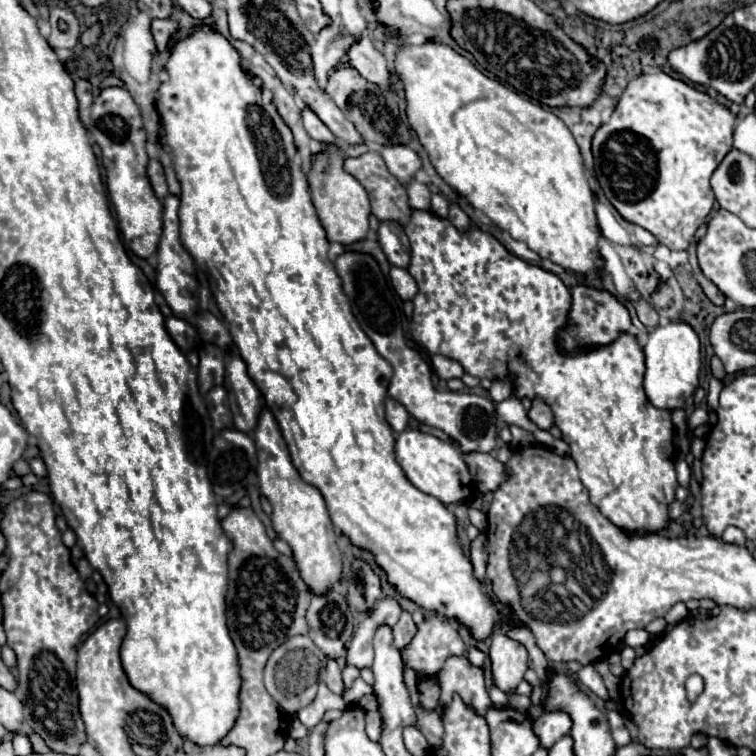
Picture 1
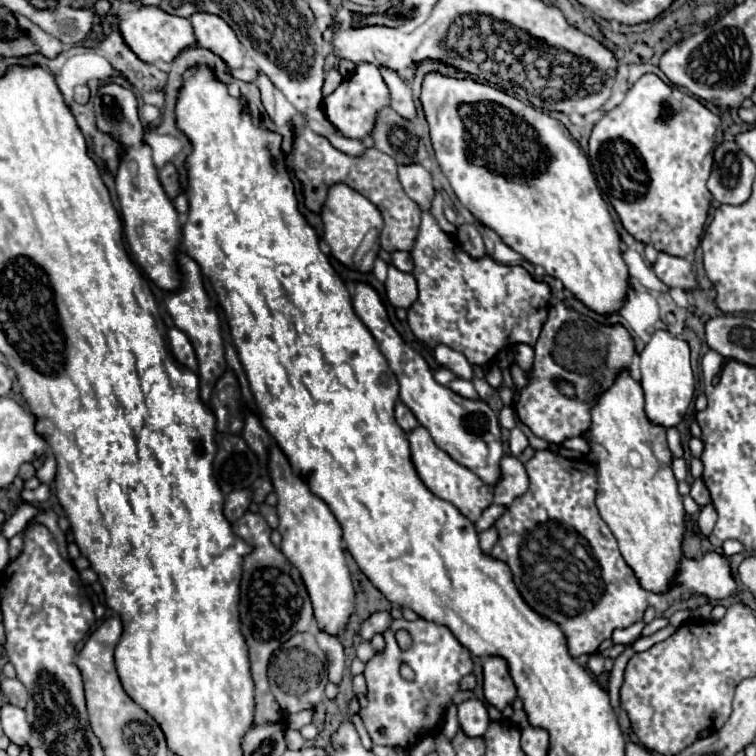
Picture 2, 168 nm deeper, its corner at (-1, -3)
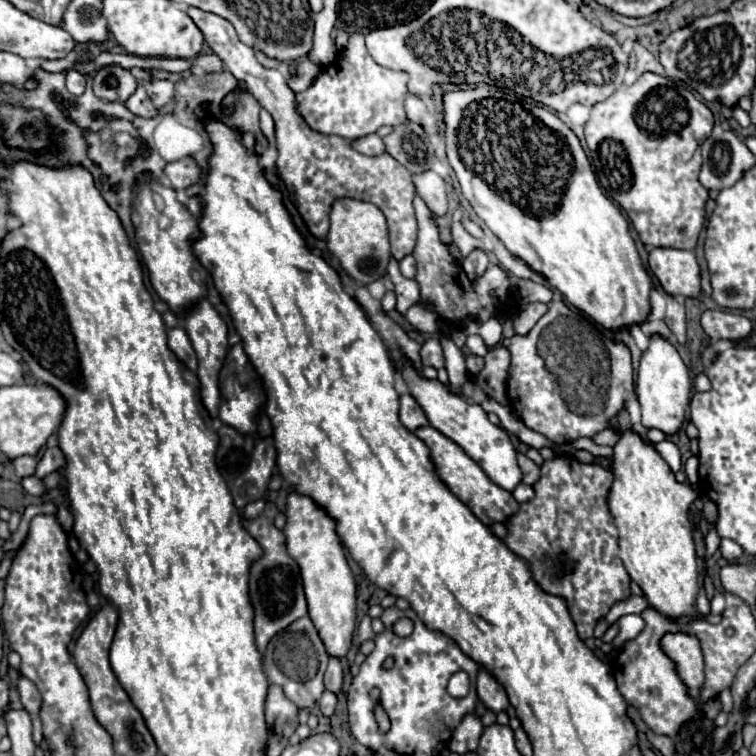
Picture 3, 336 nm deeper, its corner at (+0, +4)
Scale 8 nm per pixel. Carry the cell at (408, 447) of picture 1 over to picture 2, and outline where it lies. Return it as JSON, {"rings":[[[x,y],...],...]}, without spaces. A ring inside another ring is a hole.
{"rings":[[[419,426],[409,434],[409,444],[411,444],[411,456],[413,456],[413,464],[417,468],[419,478],[423,480],[423,484],[441,500],[447,500],[451,504],[455,504],[463,516],[467,516],[471,522],[477,522],[481,512],[493,504],[493,486],[485,484],[477,474],[473,474],[469,468],[461,466],[459,462],[455,462],[447,452],[443,452],[441,448],[437,448],[437,444],[433,442],[433,438],[429,436],[429,432]]]}

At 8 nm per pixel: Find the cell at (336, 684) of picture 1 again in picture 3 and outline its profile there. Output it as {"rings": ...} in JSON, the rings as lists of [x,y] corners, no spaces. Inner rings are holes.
{"rings":[[[324,691],[322,693],[322,699],[320,699],[320,709],[326,717],[330,717],[334,713],[334,707],[336,707],[336,695],[332,691]]]}

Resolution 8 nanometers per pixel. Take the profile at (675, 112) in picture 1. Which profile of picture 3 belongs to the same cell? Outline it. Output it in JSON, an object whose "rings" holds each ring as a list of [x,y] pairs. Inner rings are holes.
{"rings":[[[644,73],[634,85],[618,89],[606,101],[592,107],[592,115],[584,129],[592,169],[598,177],[602,193],[614,199],[626,211],[644,245],[688,251],[696,247],[706,215],[704,205],[708,201],[708,189],[698,181],[702,167],[700,143],[712,133],[712,125],[714,115],[702,101],[698,101],[688,89],[680,89],[672,79],[654,73]]]}

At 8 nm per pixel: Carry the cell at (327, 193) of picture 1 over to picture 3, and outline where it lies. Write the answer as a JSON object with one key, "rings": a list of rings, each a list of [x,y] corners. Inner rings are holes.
{"rings":[[[344,197],[334,201],[330,211],[330,231],[326,235],[328,249],[340,259],[344,271],[354,277],[362,285],[370,285],[374,279],[386,273],[386,265],[390,259],[390,243],[388,243],[388,229],[384,213],[360,199]]]}

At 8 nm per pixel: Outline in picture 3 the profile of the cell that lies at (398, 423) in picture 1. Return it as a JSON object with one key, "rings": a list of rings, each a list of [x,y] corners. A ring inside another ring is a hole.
{"rings":[[[402,395],[400,397],[400,421],[406,429],[416,431],[422,425],[428,425],[428,419],[424,415],[424,411],[420,409],[420,405],[414,401],[412,395]]]}

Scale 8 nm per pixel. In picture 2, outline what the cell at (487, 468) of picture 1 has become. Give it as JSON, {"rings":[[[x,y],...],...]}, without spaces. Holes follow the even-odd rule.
{"rings":[[[505,456],[501,460],[501,480],[495,486],[495,504],[509,506],[515,498],[525,494],[529,488],[529,476],[525,466],[515,456]]]}

